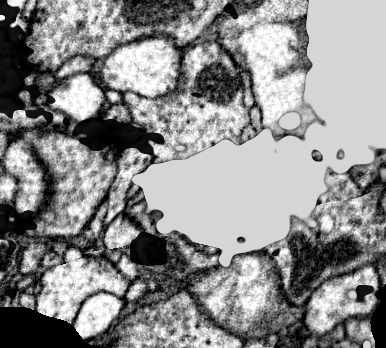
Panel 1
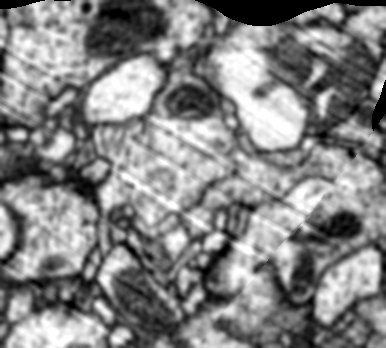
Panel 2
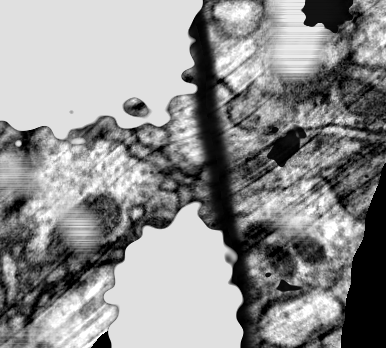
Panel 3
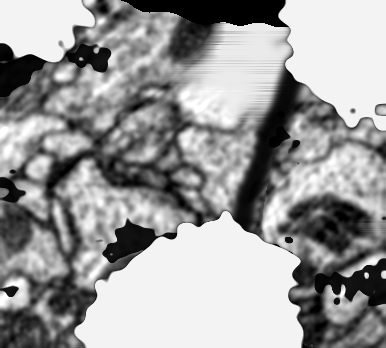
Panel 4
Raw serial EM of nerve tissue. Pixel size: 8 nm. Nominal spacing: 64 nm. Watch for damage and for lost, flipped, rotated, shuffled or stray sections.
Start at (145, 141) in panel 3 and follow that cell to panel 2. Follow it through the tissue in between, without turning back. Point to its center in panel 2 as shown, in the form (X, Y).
(95, 173)

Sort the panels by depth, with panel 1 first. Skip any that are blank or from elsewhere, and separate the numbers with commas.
1, 2, 4, 3

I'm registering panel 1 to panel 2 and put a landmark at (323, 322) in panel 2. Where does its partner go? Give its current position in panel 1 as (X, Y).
(312, 334)

